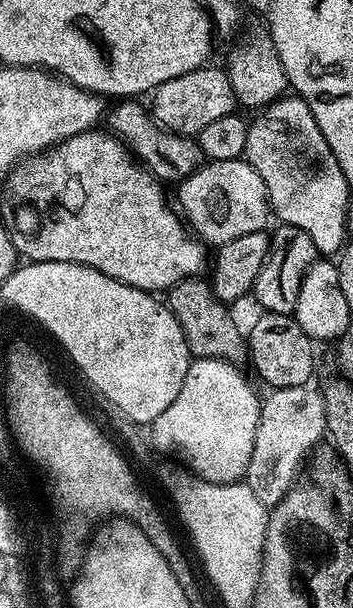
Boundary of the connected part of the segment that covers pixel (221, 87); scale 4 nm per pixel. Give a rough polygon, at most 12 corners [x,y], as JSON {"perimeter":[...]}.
{"perimeter":[[222,67],[169,78],[150,97],[160,129],[195,138],[236,111]]}

